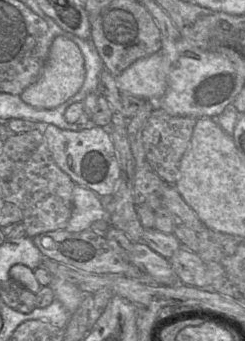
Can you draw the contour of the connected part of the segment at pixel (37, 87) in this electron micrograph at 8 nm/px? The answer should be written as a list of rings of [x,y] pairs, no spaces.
[[[55,36],[41,76],[27,87],[20,97],[25,103],[36,108],[56,108],[80,90],[84,79],[85,62],[79,47],[65,36]]]

